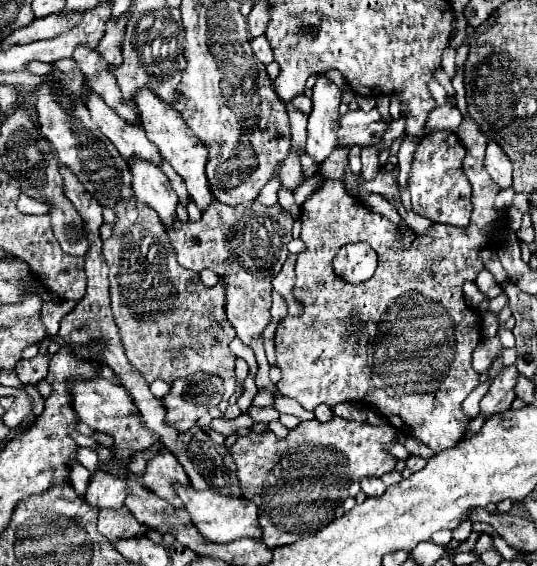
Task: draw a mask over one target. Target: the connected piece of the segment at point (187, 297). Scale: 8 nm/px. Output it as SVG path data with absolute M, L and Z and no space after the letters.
M135 197L129 203L117 203L115 209L117 223L113 227L113 235L103 243L103 255L109 265L111 311L129 363L145 377L147 383L155 379L173 383L175 379L185 379L199 371L219 375L225 385L223 401L227 403L227 399L235 391L235 355L229 349L229 343L235 339L235 329L233 325L229 325L225 313L225 283L219 281L213 287L205 287L199 279L199 273L183 269L177 263L177 251L169 243L165 225L161 225L161 219L153 209L141 205Z

